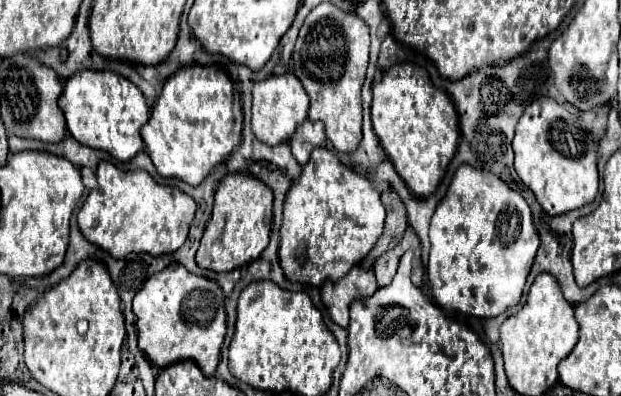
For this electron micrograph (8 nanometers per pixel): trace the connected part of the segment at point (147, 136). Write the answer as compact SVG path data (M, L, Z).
M188 65L166 79L150 121L140 129L140 135L146 153L162 177L176 177L190 185L200 185L240 145L242 121L240 95L230 77L214 65Z

